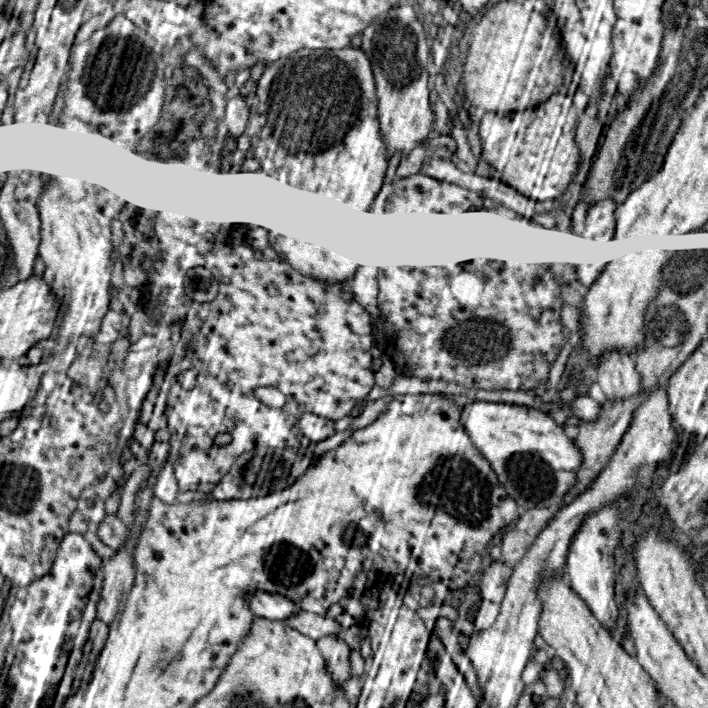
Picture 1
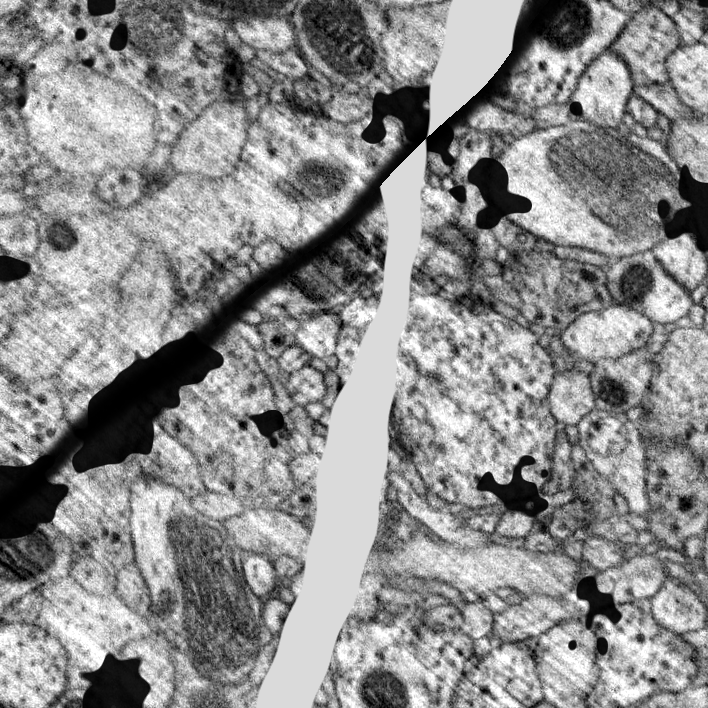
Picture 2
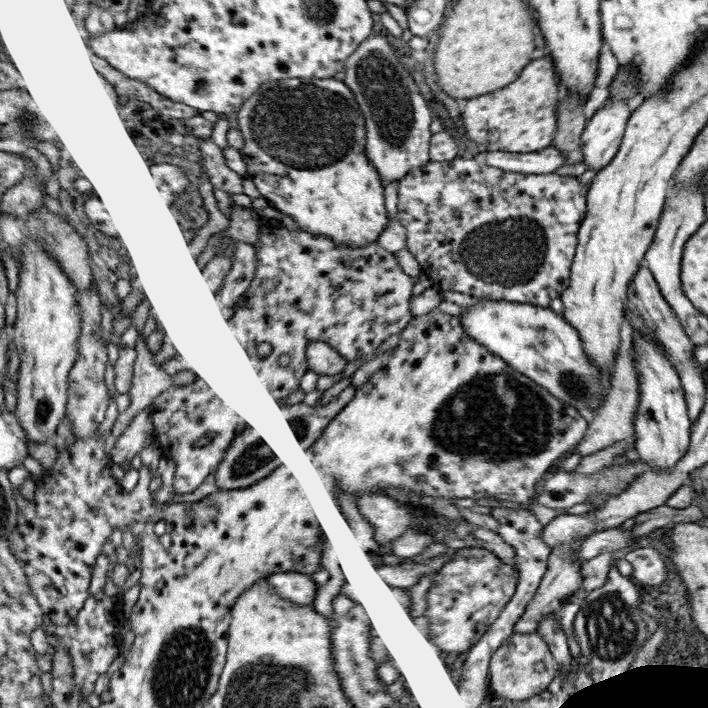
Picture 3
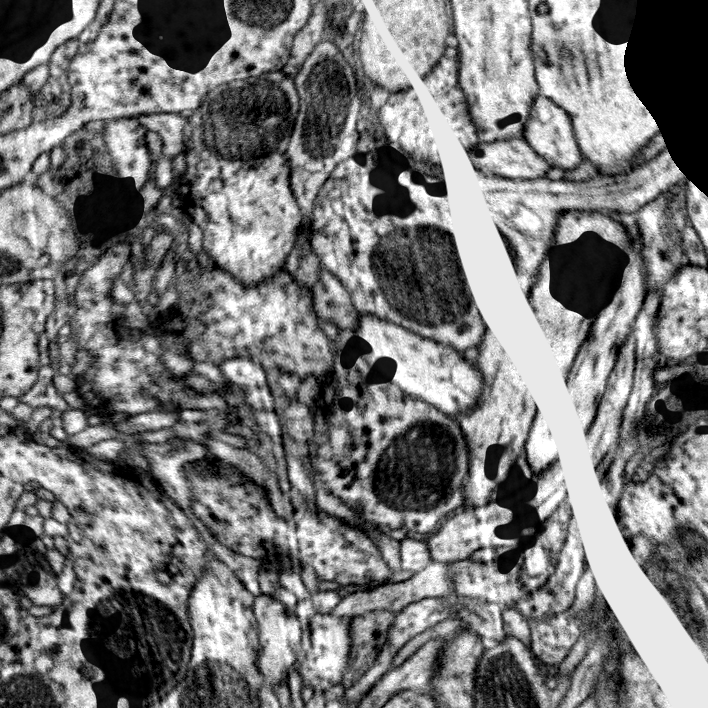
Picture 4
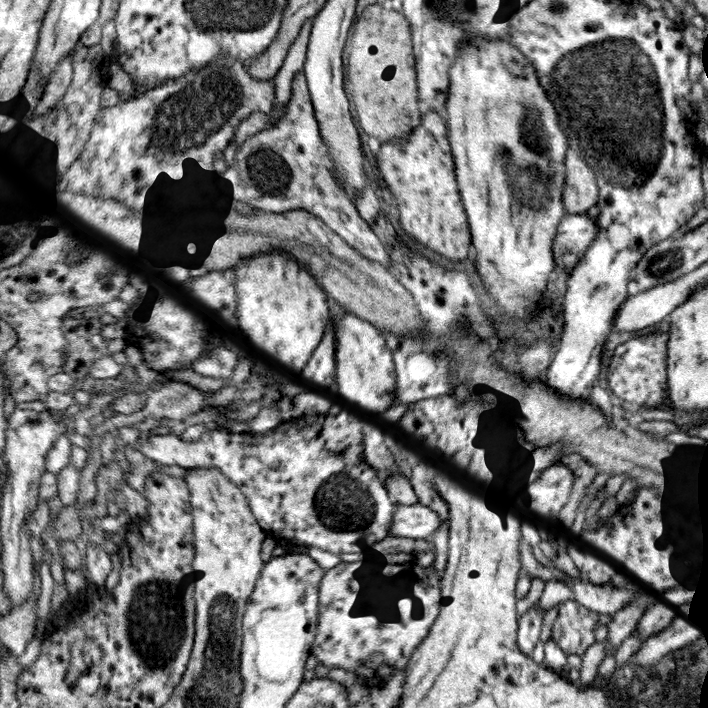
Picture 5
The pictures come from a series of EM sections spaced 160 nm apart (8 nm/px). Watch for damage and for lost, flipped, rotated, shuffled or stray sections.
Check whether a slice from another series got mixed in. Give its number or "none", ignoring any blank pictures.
2

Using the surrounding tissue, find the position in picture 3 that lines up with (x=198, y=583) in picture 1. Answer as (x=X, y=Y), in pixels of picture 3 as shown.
(x=204, y=584)

